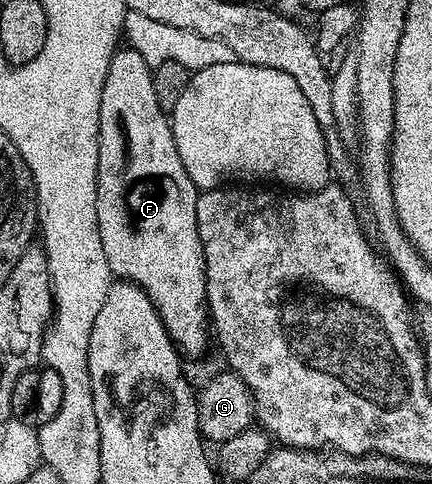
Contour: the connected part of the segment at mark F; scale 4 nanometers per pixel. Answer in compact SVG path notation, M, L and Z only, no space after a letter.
M119 47L108 66L108 78L104 78L104 90L100 94L96 202L100 242L104 242L104 254L111 273L141 286L152 306L156 306L174 347L187 357L200 355L206 343L212 340L212 325L206 307L206 263L196 226L199 191L192 178L188 178L188 170L184 170L180 154L176 154L167 109L156 102L150 64L144 62L134 48Z

